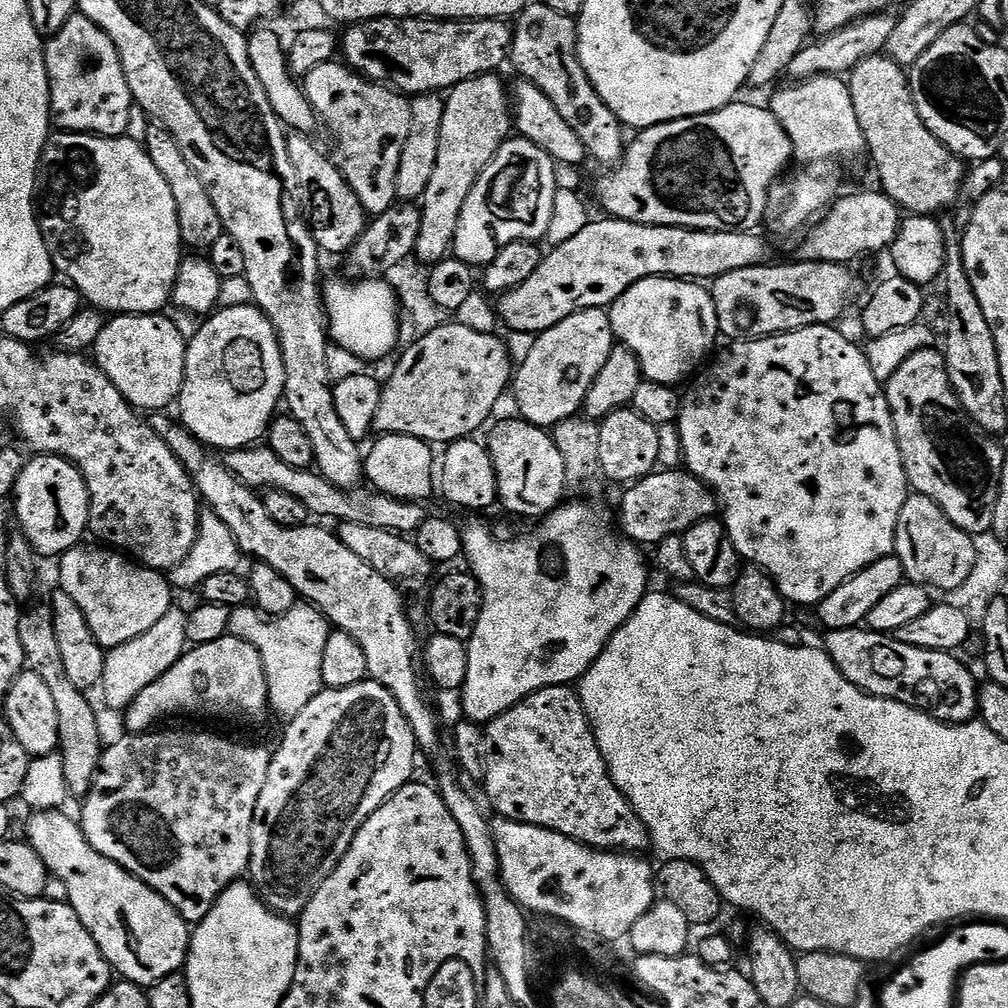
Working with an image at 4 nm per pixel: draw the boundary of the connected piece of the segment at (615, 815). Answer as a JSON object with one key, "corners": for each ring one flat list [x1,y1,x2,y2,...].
{"corners":[[559,684,553,688,543,688,498,718,488,721,484,728,482,783,489,802,500,811,497,813,503,819,549,828,588,848,599,848,602,852,640,854,644,847,649,847,646,826,638,814,634,814,630,802,610,778,602,750,598,750,592,724,575,687]]}

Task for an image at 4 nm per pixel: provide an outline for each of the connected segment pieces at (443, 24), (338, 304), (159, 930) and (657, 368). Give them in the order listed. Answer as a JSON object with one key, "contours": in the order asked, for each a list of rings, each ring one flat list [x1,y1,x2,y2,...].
{"contours":[[[384,17,382,19,372,19,360,21,357,24,349,25,342,32,342,60,353,71,358,72,361,76,367,77,376,83,383,83,396,89,398,92,413,95,429,95,439,92,449,91,454,85,461,84,462,81,468,81,472,77,483,76,495,73,503,63,506,64,511,53,512,46,512,28,507,21,496,19,480,19,480,20,429,20,422,19,394,19,392,17]],[[384,278,343,279,332,280,322,288,322,307,326,313,326,327,331,343,349,351,360,361,380,360,398,345,400,337,402,309,395,291]],[[53,810,50,812,33,811,32,817,28,820,28,836,26,835,26,843,30,845,38,858,48,868,49,873,55,879,58,879,66,886,66,894,68,895,67,903,71,904,72,909,78,914,78,918,82,922,82,926,86,926,86,930,90,930,90,934,94,938,94,942,98,942,98,950,102,950,102,954,108,959,108,965,112,968,113,973,117,977,123,978,129,984,138,984,147,986,158,982,158,978,166,978,170,974,181,971,188,959,188,945,190,943,190,926,180,917,178,910,174,910,174,906,170,906,170,902,166,902,166,898,162,898,162,894,158,894,150,886,146,886,137,878,131,876,122,866,118,866,118,862,110,862,110,858,106,858,102,854,98,854,98,850,94,850,94,846,90,846,88,839,85,838,84,832,81,831,79,823,75,819,72,820,68,816,63,816,63,811]],[[651,276,630,286,626,294,619,296,610,305,607,314,613,337,638,358,643,379,659,384,676,386,679,385,679,380,687,381,713,355,712,347,716,344,716,336,721,335,718,310,714,306,711,291,703,283,678,280,674,276]]]}

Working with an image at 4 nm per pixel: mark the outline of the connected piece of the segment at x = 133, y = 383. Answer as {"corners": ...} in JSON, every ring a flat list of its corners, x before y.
{"corners":[[164,314,150,316,113,315,98,334,94,345,96,367,106,374,106,378,110,378,110,382,114,382,114,386,118,386,120,393,127,398,133,408,143,410,148,414,159,413,161,410,167,409,167,404,175,405,184,381,184,367,188,353,186,336,180,333,180,328,174,321,167,320,166,317,167,315]]}

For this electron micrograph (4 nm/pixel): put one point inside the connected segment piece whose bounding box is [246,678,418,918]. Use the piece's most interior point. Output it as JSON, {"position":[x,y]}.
{"position":[350,750]}

